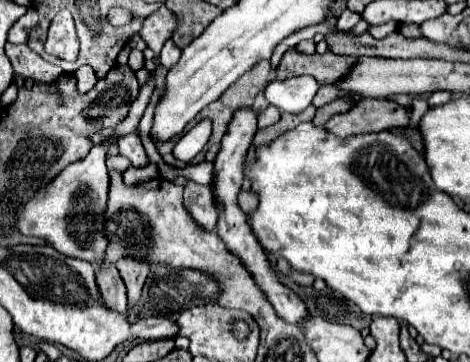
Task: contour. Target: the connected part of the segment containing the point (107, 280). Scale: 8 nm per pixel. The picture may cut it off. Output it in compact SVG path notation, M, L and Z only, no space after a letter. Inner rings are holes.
M102 264L96 272L96 282L100 284L106 306L126 314L126 304L128 304L126 288L124 288L124 282L122 282L116 266L114 264Z

